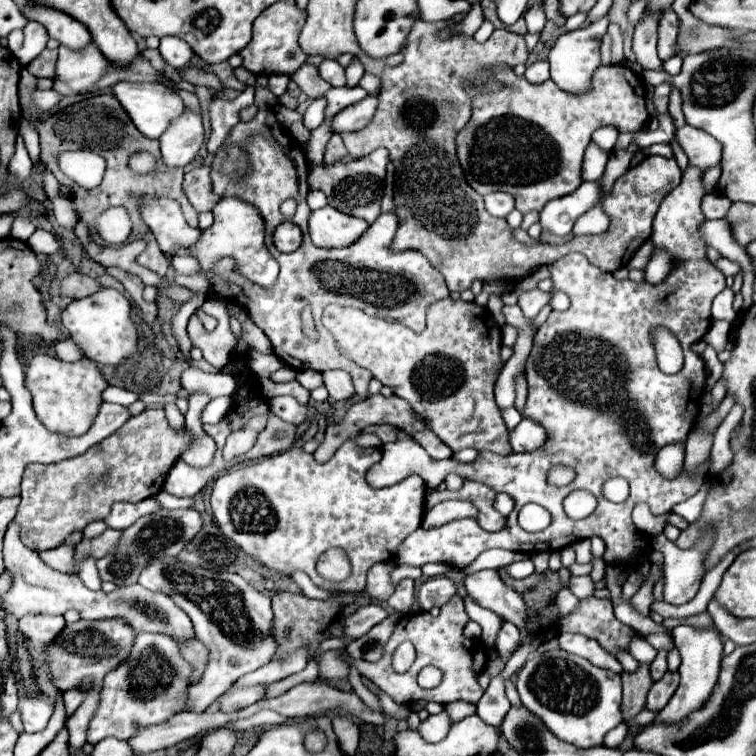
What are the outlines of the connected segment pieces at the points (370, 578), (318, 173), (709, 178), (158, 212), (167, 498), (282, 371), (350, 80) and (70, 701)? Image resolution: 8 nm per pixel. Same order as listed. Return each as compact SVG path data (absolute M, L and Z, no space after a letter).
M377 563L373 565L373 569L369 569L367 573L367 589L371 599L377 599L377 601L387 601L393 591L395 591L395 585L391 581L391 565L385 565L385 563Z
M377 149L371 155L347 163L335 165L317 165L309 169L309 187L319 189L327 195L329 205L345 215L353 215L373 223L381 215L381 199L385 189L385 171L389 163L389 153L385 149Z
M713 167L713 169L709 169L709 171L703 173L703 187L705 187L707 193L713 193L715 191L715 185L719 181L719 173L721 173L719 167Z
M147 199L147 201L143 201L141 217L149 225L149 229L153 231L155 239L159 241L161 251L169 257L169 261L175 257L175 249L177 247L191 247L201 237L201 229L191 229L187 225L187 221L185 221L185 217L181 213L181 207L173 199Z
M161 491L155 499L157 499L163 507L167 507L167 509L189 509L189 507L193 507L193 503L195 503L195 497L183 497L183 499L179 499L179 497L169 495L169 493L165 493L165 491Z
M283 365L279 370L277 370L277 373L273 373L273 375L271 375L271 380L275 382L285 382L291 381L295 379L295 377L295 369L289 367L288 365Z
M355 59L355 61L345 69L345 73L347 73L347 87L355 87L355 85L359 83L359 79L363 77L365 69L363 69L361 61L359 61L359 59Z
M86 679L82 688L65 691L65 711L67 711L67 717L71 717L75 713L75 709L81 705L83 697L86 696L85 689L90 685L89 679Z

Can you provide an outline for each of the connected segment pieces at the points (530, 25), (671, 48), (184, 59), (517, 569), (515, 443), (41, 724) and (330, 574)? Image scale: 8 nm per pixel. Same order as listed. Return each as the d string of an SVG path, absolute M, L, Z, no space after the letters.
M533 5L527 13L525 13L525 21L527 21L527 29L529 33L541 33L543 25L545 25L545 13L543 13L543 5Z
M667 9L667 11L663 11L663 15L659 19L657 51L659 51L661 61L667 61L669 57L675 55L677 35L679 35L679 17L671 9Z
M163 37L159 45L159 53L165 59L165 63L169 63L175 69L181 69L183 65L187 65L193 57L191 47L179 37Z
M529 559L511 563L511 565L503 567L503 569L505 569L505 573L509 573L509 577L513 577L513 579L525 579L525 577L529 577L529 575L535 571L535 567L533 567L533 563L531 563Z
M523 419L513 431L509 431L509 443L513 447L513 453L535 451L545 443L545 439L545 429L531 419Z
M29 695L29 697L19 699L17 711L21 713L21 721L23 721L25 731L37 733L37 731L45 729L45 725L49 723L49 717L53 715L53 705L51 705L51 701Z
M329 549L325 555L321 555L317 563L317 571L331 581L343 581L343 577L349 575L349 559L341 549Z

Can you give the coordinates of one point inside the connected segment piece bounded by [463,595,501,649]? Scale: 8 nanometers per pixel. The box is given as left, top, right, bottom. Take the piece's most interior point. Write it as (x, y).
(491, 624)

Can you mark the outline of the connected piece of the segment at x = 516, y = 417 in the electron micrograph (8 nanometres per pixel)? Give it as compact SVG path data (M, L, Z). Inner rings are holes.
M511 407L511 409L501 409L501 415L503 415L503 419L505 419L507 429L513 429L513 427L521 421L521 413L519 413L515 407Z

